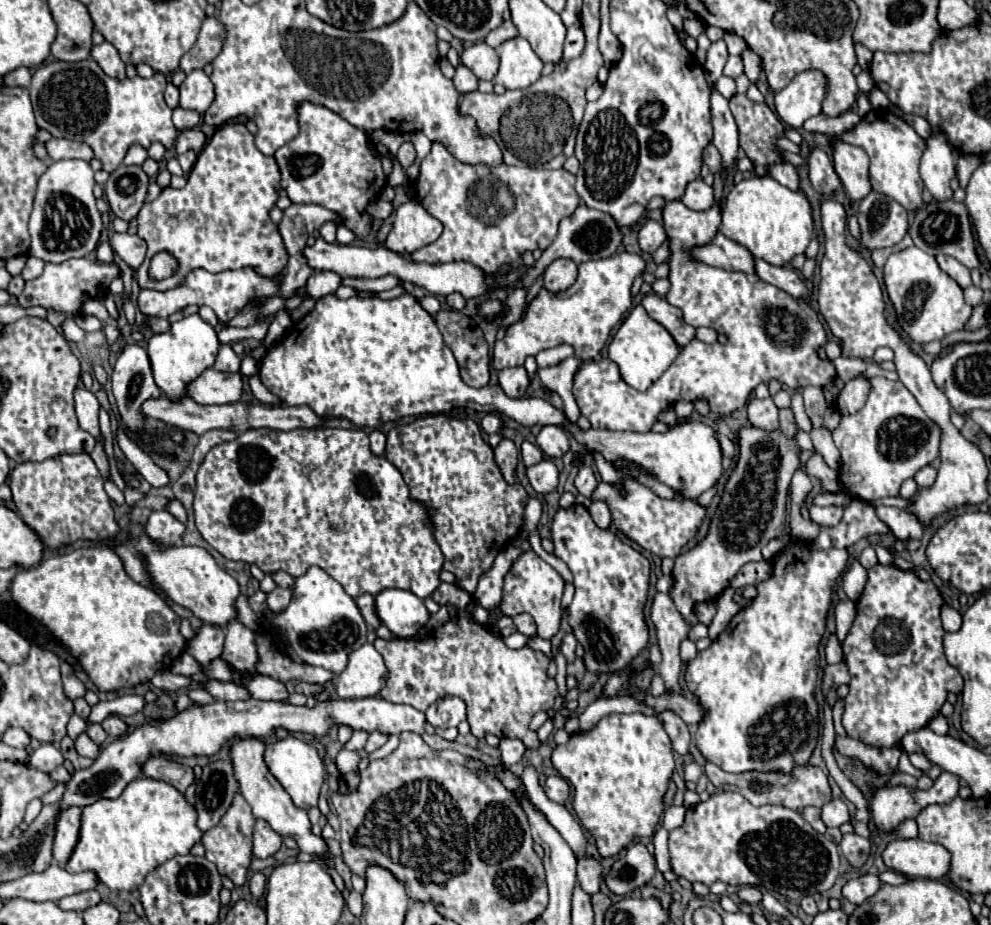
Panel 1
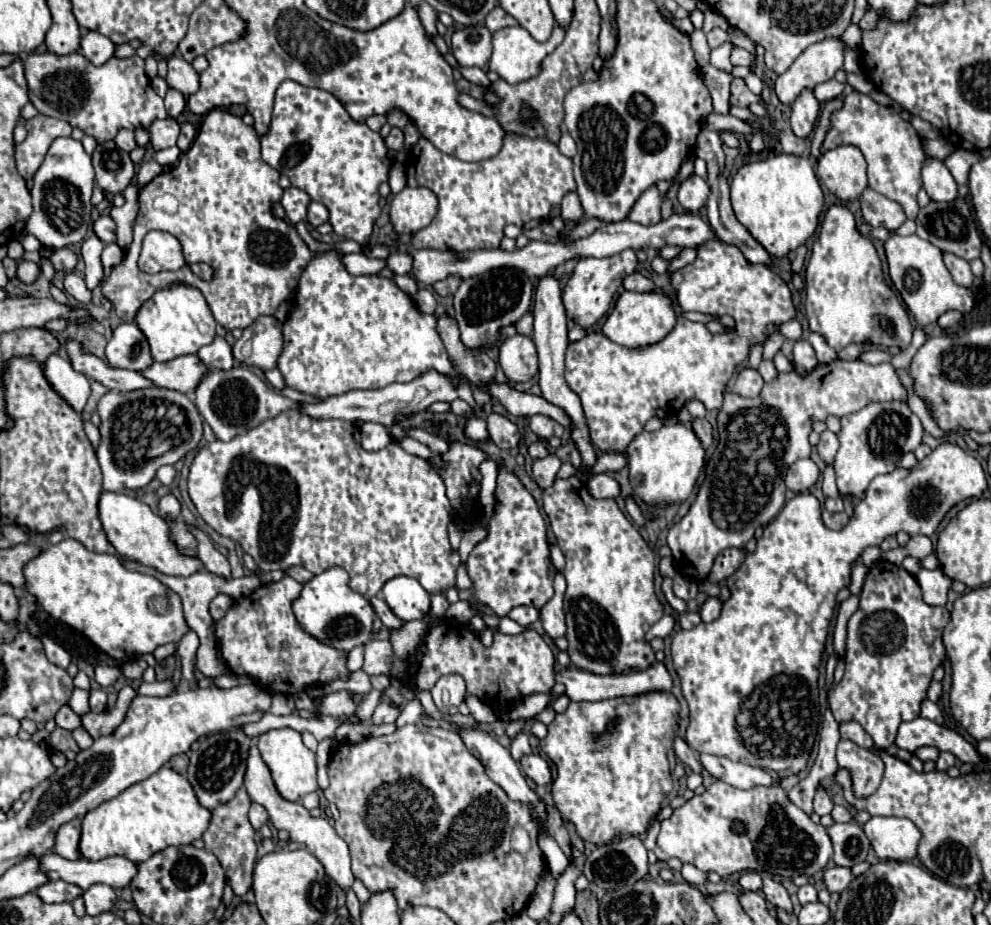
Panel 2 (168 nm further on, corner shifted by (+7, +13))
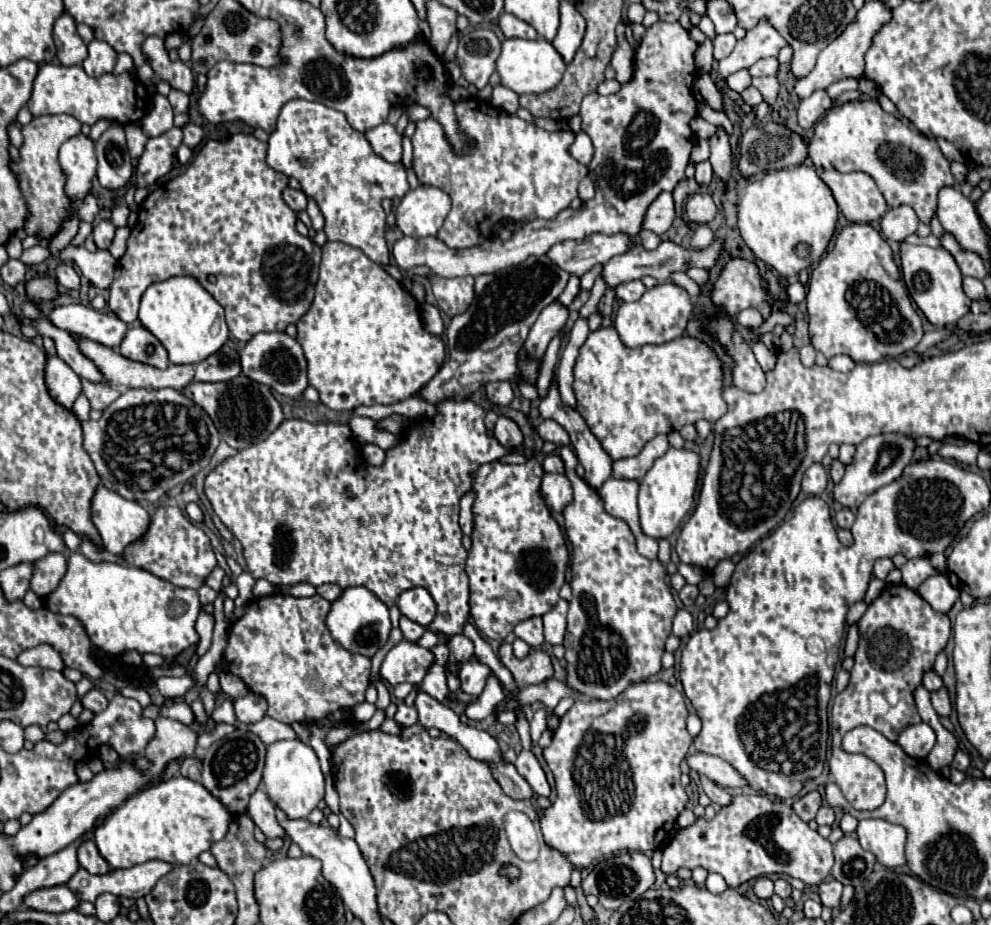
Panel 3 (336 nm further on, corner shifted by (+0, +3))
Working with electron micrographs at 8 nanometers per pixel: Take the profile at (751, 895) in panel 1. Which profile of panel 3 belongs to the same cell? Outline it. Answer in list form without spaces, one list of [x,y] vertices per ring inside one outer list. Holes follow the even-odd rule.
[[[759,877],[753,885],[753,891],[759,899],[769,899],[773,895],[773,881],[767,877]]]

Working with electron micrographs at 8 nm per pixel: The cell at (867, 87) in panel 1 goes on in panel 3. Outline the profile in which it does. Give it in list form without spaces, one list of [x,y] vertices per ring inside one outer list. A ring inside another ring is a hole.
[[[807,165],[765,173],[747,183],[737,203],[739,231],[751,251],[779,275],[791,277],[821,259],[837,225],[837,203],[817,171]]]

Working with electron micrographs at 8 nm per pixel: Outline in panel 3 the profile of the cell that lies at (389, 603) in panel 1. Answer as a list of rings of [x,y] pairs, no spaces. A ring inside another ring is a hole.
[[[415,587],[401,593],[397,599],[397,607],[403,617],[427,627],[435,619],[435,601],[427,589]]]

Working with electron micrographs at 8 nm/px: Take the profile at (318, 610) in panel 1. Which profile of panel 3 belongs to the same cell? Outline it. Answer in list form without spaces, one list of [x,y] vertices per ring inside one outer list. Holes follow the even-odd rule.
[[[347,587],[331,603],[331,609],[325,617],[325,625],[331,633],[331,637],[347,651],[359,653],[365,657],[373,657],[377,649],[381,649],[391,633],[391,621],[389,621],[389,609],[365,587]]]

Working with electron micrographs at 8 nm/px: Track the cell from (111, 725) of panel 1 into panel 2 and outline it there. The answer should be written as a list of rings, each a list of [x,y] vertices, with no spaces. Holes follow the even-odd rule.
[[[90,689],[90,709],[102,713],[106,709],[106,693],[102,689]]]

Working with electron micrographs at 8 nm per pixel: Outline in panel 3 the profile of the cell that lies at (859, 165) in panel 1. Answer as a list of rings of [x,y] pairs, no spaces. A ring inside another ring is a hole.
[[[837,169],[821,171],[821,179],[831,189],[841,213],[849,223],[871,223],[881,219],[887,203],[875,181],[863,173],[839,173]]]

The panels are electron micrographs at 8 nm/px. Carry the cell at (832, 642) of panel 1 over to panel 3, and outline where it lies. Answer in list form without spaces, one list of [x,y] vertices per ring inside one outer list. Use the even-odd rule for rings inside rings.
[[[811,791],[811,793],[807,793],[805,797],[801,797],[801,799],[797,799],[797,801],[793,803],[795,813],[797,813],[805,823],[809,823],[809,821],[815,819],[819,807],[821,807],[821,795],[819,795],[819,791]]]

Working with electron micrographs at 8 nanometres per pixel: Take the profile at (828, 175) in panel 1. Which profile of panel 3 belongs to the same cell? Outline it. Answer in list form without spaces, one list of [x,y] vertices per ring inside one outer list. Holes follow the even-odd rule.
[[[815,91],[811,97],[801,99],[801,105],[797,109],[797,121],[803,129],[813,127],[833,105],[831,97],[825,91]]]

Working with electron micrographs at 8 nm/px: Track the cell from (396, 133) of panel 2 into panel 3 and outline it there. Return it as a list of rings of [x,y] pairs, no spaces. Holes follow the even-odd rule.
[[[383,123],[367,133],[367,139],[377,155],[381,155],[389,163],[399,163],[403,155],[401,147],[401,135],[395,131],[393,125]]]

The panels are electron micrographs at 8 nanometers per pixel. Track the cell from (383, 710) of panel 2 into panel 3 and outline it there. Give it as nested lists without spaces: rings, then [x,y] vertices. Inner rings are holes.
[[[401,703],[401,705],[397,707],[395,721],[397,721],[399,727],[415,725],[415,723],[417,723],[417,709],[415,709],[415,707],[409,707],[409,705],[405,705],[405,703]]]

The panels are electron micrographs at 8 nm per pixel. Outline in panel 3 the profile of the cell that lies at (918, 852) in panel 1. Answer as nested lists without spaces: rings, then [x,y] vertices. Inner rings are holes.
[[[863,819],[857,827],[857,837],[863,849],[871,851],[883,867],[901,867],[907,863],[905,845],[907,829],[883,819]]]

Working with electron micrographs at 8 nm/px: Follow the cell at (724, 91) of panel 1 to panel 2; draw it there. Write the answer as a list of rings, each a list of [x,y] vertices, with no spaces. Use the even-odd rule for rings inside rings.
[[[726,41],[724,45],[720,45],[718,49],[712,49],[712,57],[710,63],[722,71],[732,71],[732,63],[730,63],[730,53],[732,53],[734,43]]]

